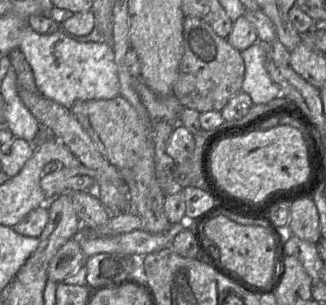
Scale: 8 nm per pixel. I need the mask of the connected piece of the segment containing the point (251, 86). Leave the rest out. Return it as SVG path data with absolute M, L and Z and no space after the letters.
M256 42L240 52L245 75L241 91L250 95L253 104L265 104L281 96L281 89L272 81L267 69L265 44Z

